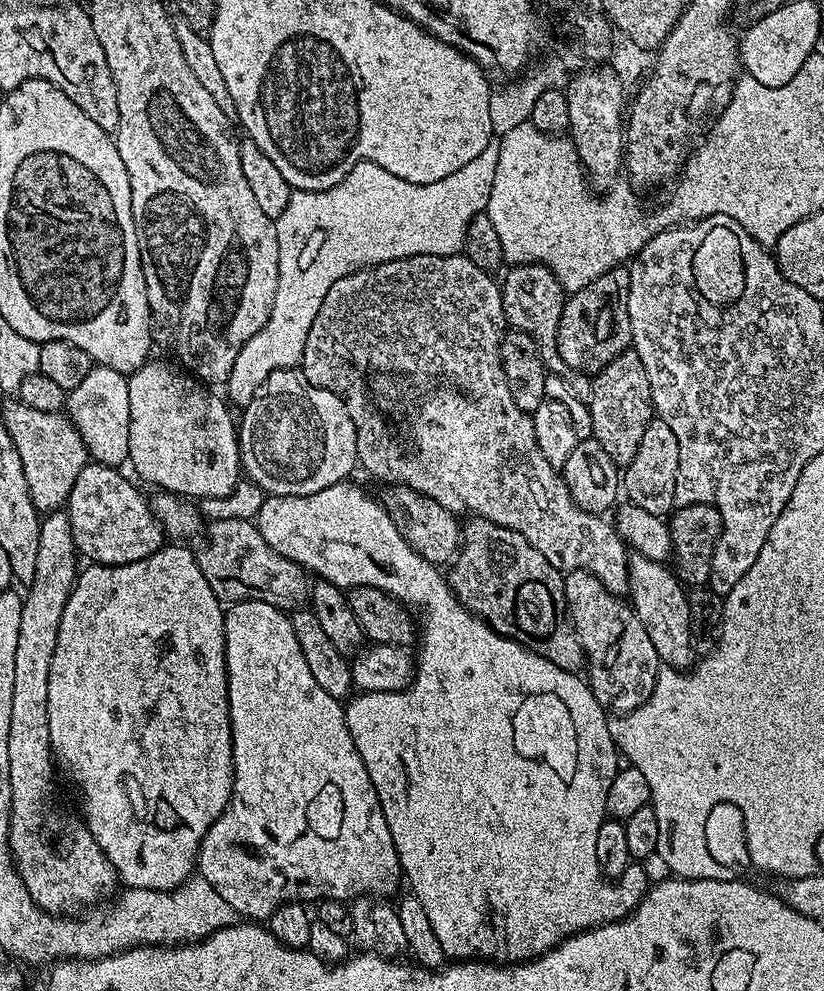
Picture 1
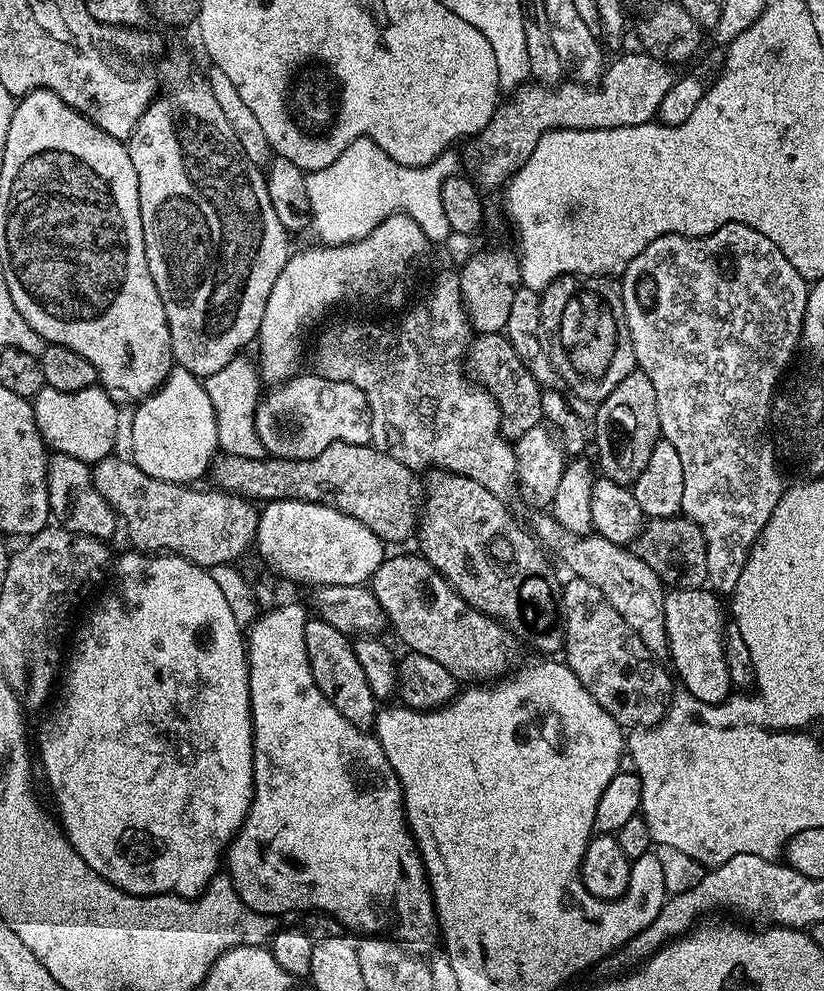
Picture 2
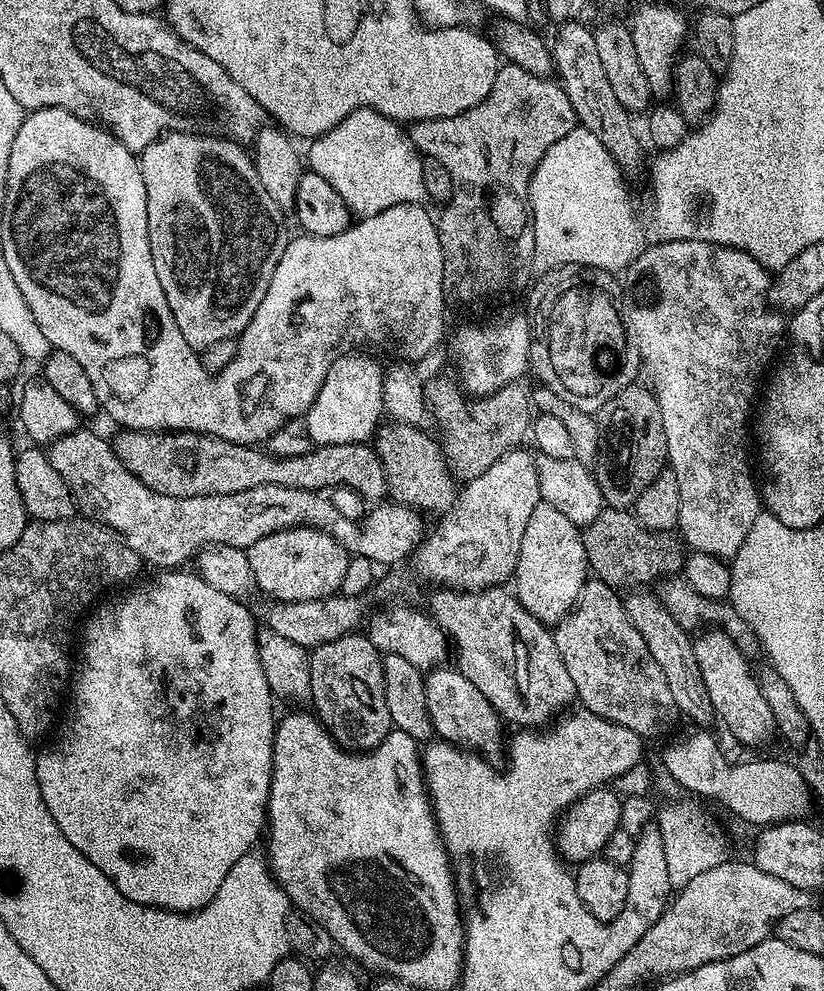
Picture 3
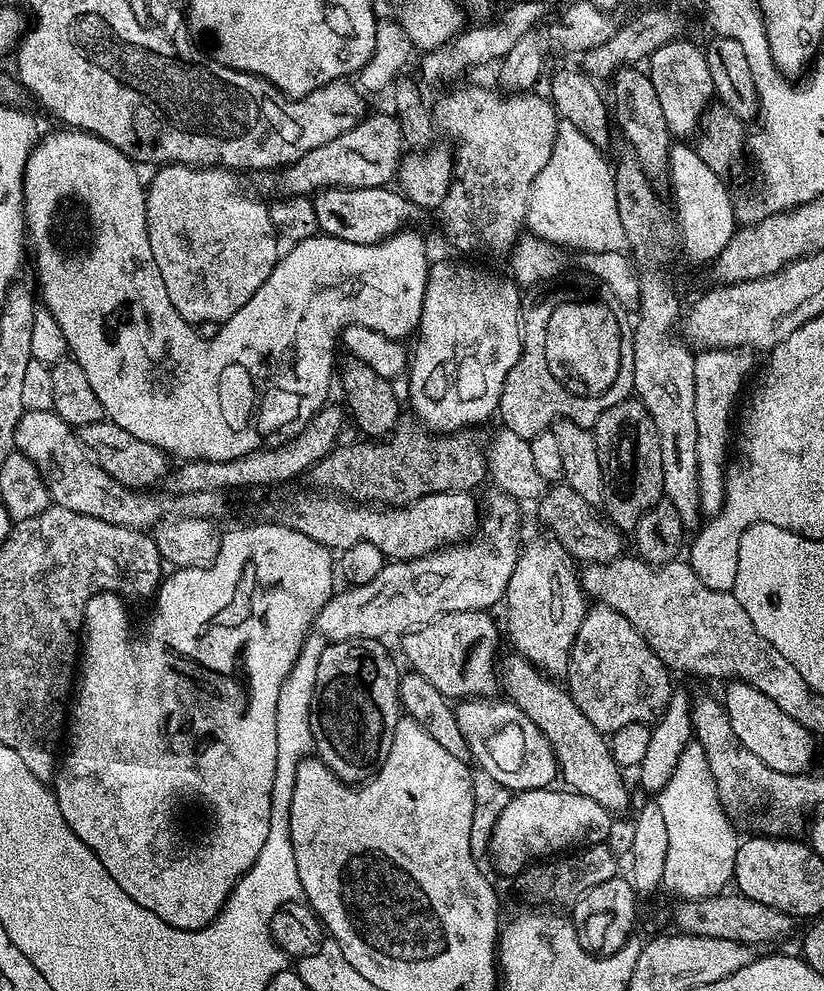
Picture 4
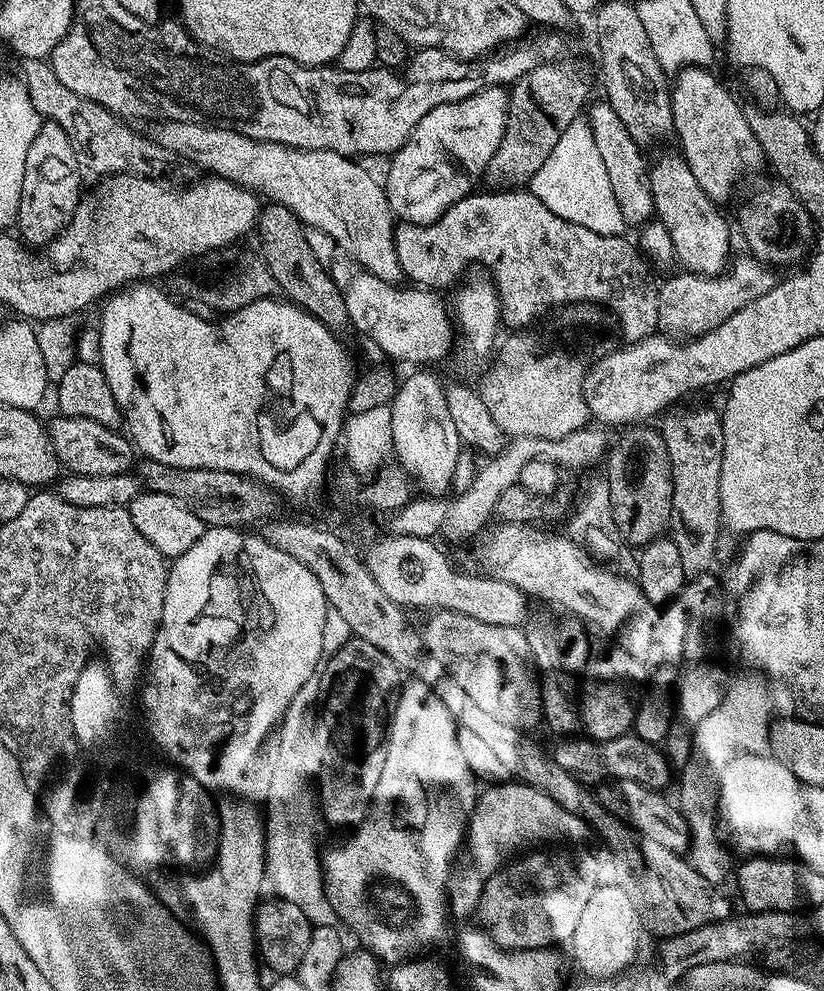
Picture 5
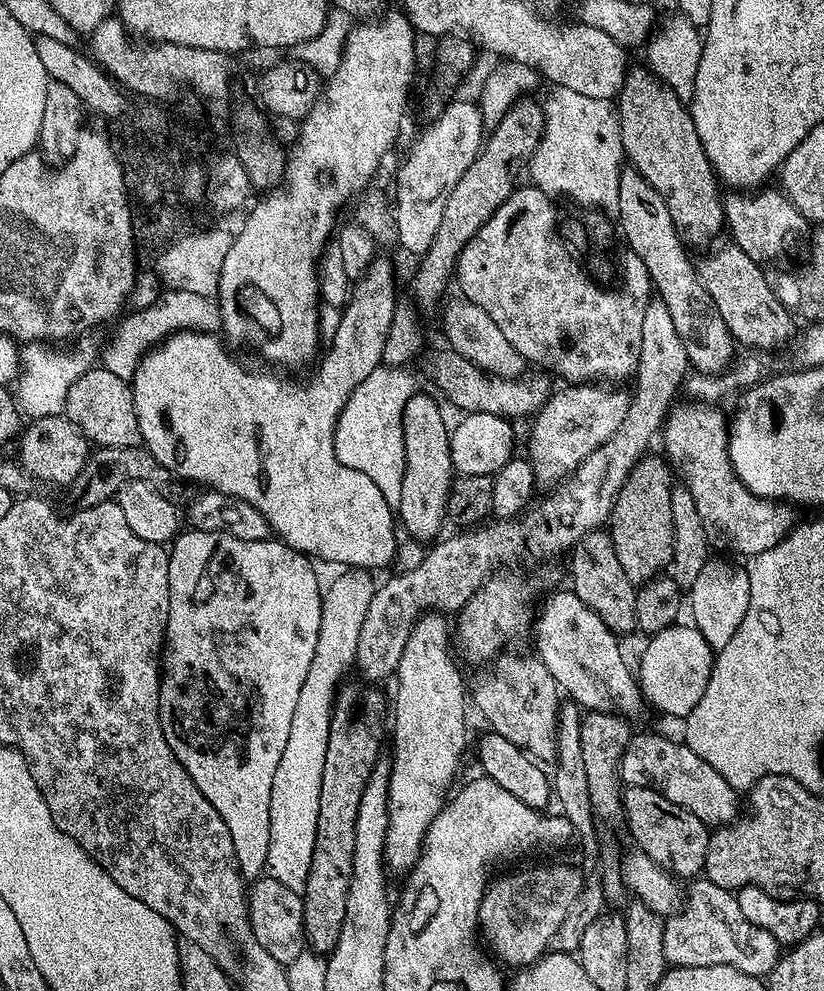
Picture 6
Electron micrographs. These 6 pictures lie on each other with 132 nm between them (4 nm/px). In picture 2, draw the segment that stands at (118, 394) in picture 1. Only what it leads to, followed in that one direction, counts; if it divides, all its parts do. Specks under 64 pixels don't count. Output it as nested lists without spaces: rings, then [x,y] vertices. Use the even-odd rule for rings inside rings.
[[[46,386],[32,400],[32,409],[38,430],[53,453],[61,452],[70,458],[78,458],[89,466],[95,466],[99,460],[113,455],[121,409],[104,393],[103,388],[97,386],[59,392]]]

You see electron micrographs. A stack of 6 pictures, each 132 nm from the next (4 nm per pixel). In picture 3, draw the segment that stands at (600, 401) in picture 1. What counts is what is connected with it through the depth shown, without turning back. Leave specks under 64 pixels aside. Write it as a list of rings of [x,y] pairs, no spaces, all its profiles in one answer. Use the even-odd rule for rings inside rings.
[[[640,382],[627,384],[610,402],[606,402],[600,408],[596,416],[596,425],[600,435],[600,448],[596,451],[596,463],[594,475],[600,493],[604,495],[605,505],[612,510],[628,510],[635,505],[636,500],[658,478],[660,472],[665,471],[668,462],[668,447],[666,446],[666,430],[662,430],[662,418],[660,407],[656,401],[656,393],[651,387],[643,388]]]

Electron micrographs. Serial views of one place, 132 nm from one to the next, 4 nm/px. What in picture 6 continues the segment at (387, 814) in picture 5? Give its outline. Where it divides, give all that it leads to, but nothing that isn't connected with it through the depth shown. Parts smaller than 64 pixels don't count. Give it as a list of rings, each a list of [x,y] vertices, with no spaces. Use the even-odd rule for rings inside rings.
[[[435,610],[425,611],[410,630],[410,638],[406,638],[406,650],[402,650],[402,658],[396,667],[396,717],[392,720],[392,728],[390,724],[392,774],[388,787],[388,833],[384,847],[384,863],[393,873],[407,873],[416,865],[416,859],[420,857],[420,850],[424,847],[424,836],[446,803],[448,787],[456,776],[456,767],[464,752],[466,680],[464,684],[451,654],[448,653],[450,624],[444,620],[447,619]]]

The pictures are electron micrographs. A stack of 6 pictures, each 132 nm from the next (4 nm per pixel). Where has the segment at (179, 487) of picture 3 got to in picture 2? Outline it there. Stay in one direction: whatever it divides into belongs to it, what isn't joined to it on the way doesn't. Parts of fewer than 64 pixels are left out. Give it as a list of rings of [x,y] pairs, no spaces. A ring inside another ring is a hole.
[[[371,443],[331,444],[313,460],[251,460],[220,454],[210,469],[210,479],[219,491],[253,502],[301,500],[329,504],[350,518],[358,518],[358,522],[365,524],[388,546],[417,535],[422,484],[412,476],[415,476],[413,469],[398,462],[389,452],[378,451]]]

